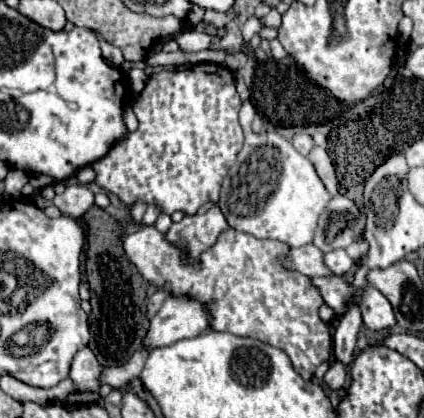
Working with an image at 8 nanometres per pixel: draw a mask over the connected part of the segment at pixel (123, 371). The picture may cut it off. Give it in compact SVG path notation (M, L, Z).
M139 348L139 350L129 358L127 364L123 364L123 366L113 366L113 368L105 368L105 372L103 372L103 376L101 376L101 382L103 382L103 384L109 384L109 386L113 386L113 388L121 388L121 386L125 386L127 382L135 380L135 378L141 374L141 368L143 368L143 364L145 364L145 360L147 360L147 356L149 356L147 352L149 352L149 350Z

